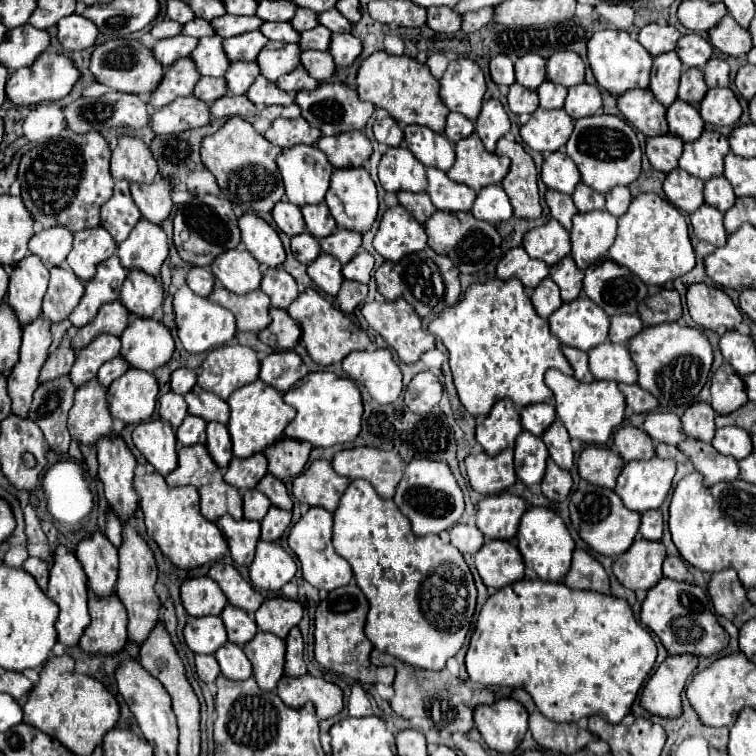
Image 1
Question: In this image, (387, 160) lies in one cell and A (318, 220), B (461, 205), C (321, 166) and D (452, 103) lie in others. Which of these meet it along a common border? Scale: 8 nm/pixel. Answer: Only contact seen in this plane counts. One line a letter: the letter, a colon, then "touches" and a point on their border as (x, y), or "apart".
A: apart
B: touches (425, 178)
C: apart
D: apart

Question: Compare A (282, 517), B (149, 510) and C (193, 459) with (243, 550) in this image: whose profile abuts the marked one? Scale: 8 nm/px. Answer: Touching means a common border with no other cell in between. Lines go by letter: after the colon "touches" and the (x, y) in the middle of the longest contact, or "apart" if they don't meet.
A: touches (260, 530)
B: touches (223, 536)
C: touches (230, 515)

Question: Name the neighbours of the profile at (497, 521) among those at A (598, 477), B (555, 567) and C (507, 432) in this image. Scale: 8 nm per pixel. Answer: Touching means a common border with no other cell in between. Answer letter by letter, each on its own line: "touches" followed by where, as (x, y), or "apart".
A: apart
B: touches (519, 523)
C: apart

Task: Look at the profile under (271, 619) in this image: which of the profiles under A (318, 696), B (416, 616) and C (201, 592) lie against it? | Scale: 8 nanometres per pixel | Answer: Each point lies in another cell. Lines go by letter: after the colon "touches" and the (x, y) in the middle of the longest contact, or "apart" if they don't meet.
A: apart
B: apart
C: apart

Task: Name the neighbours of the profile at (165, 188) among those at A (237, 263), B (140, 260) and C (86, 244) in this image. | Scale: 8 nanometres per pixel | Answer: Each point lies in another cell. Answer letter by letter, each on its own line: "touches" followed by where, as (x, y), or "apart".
A: apart
B: touches (150, 221)
C: apart

